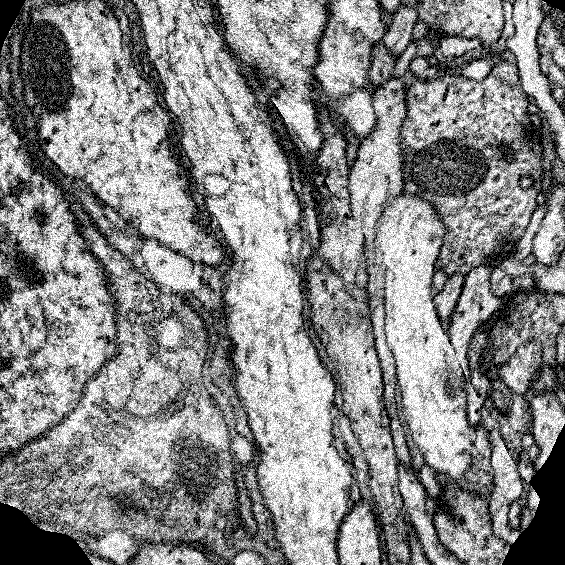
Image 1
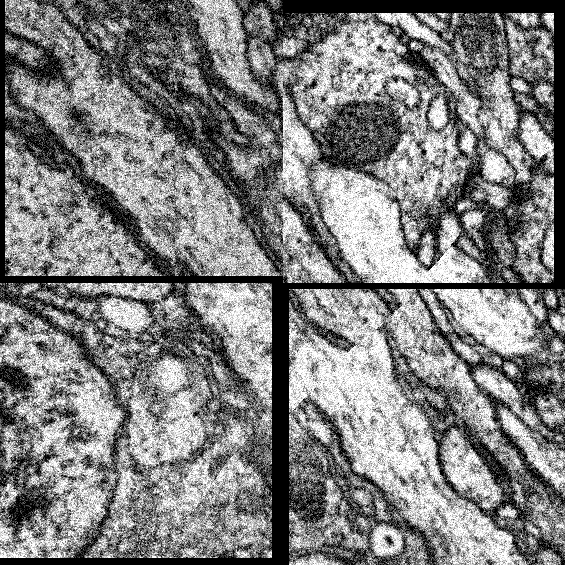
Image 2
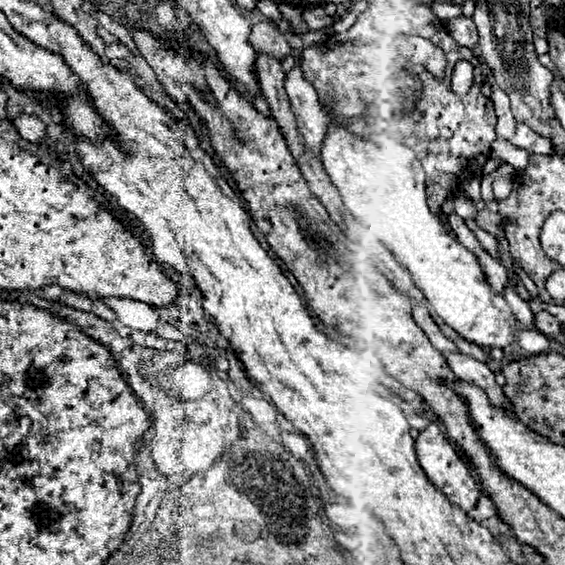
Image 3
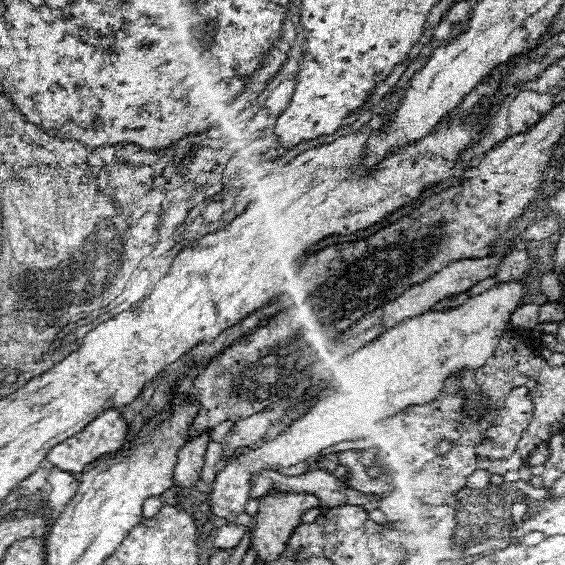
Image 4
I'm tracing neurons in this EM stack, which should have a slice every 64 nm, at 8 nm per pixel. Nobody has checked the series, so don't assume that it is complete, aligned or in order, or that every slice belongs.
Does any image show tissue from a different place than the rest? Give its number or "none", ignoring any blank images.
none

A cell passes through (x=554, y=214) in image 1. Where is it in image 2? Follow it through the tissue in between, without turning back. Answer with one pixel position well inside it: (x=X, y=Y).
(x=493, y=169)

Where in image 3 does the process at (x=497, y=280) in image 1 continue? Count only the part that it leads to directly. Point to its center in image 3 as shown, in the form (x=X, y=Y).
(x=503, y=188)

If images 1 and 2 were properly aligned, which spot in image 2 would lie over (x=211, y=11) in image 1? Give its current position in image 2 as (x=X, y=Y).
(x=122, y=79)

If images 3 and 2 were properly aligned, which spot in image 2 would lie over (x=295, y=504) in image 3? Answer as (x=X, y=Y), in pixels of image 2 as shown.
(x=313, y=488)

